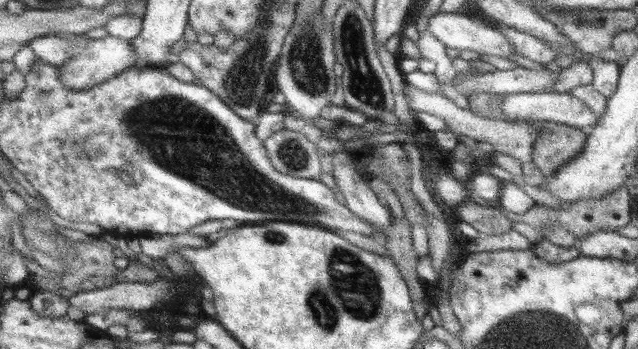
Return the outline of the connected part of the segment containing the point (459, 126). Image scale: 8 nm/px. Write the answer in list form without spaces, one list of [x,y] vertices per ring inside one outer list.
[[[405,83],[403,89],[404,97],[409,109],[415,109],[415,112],[425,111],[425,113],[433,113],[447,124],[451,131],[455,132],[460,138],[468,136],[475,142],[481,141],[490,143],[495,152],[501,152],[509,155],[522,163],[532,161],[533,143],[537,139],[537,131],[534,125],[528,123],[513,123],[502,119],[487,119],[476,115],[469,109],[462,109],[457,103],[453,103],[451,99],[447,99],[443,94],[430,93],[423,91],[417,87]]]

